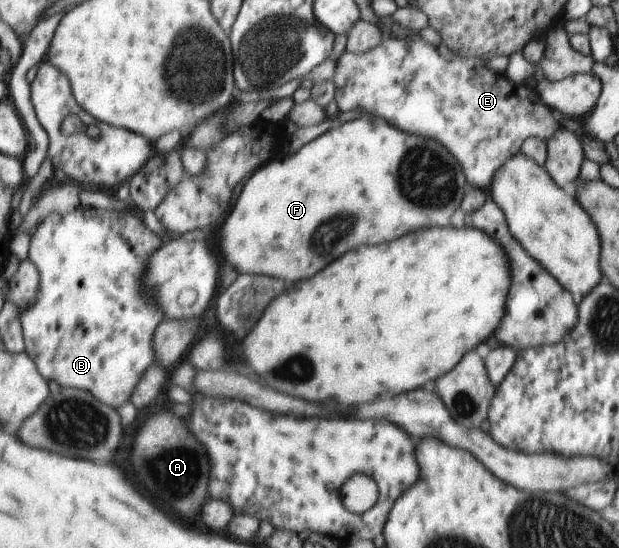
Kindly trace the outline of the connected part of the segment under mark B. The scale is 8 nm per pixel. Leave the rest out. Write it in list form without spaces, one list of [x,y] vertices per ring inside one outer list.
[[[80,206],[72,213],[52,213],[46,221],[42,221],[38,228],[33,233],[30,258],[40,268],[42,274],[42,283],[40,283],[40,295],[36,297],[36,303],[32,303],[30,307],[26,307],[21,312],[21,319],[23,321],[23,328],[25,329],[25,338],[27,341],[27,352],[30,357],[36,361],[42,375],[47,380],[56,381],[62,387],[74,387],[74,389],[84,389],[90,391],[92,395],[96,395],[102,403],[110,405],[117,410],[125,406],[133,399],[140,381],[144,379],[146,371],[150,369],[156,361],[156,347],[154,347],[154,335],[156,329],[162,325],[166,313],[164,309],[158,305],[158,301],[154,297],[148,295],[148,285],[146,285],[146,275],[148,275],[148,261],[154,255],[154,251],[159,251],[164,245],[164,237],[154,233],[148,225],[144,222],[144,218],[140,211],[116,209],[98,209],[97,207],[86,208]]]

